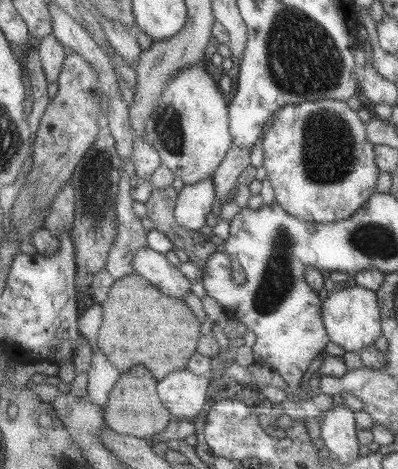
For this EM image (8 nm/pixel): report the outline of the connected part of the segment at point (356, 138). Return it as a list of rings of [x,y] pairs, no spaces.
[[[318,99],[298,104],[289,104],[278,109],[273,114],[272,125],[266,129],[266,133],[260,136],[258,145],[262,148],[262,166],[265,169],[266,178],[270,182],[274,192],[274,201],[288,214],[303,222],[328,223],[350,217],[358,208],[361,208],[366,200],[376,192],[375,180],[378,177],[378,166],[374,163],[374,144],[366,139],[365,123],[357,117],[357,113],[349,109],[344,101],[334,99]]]

